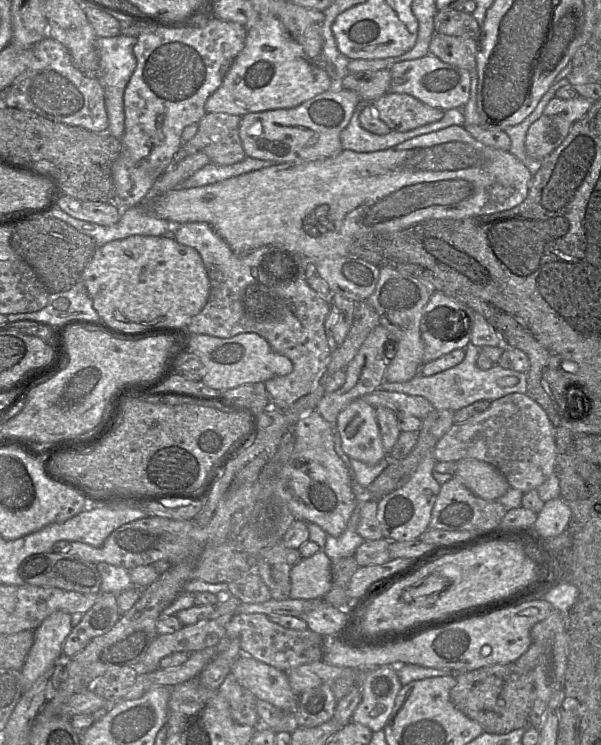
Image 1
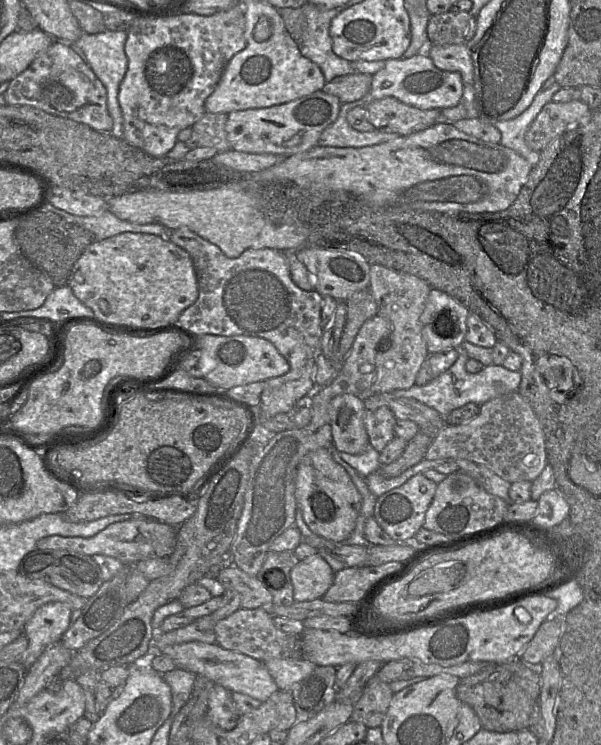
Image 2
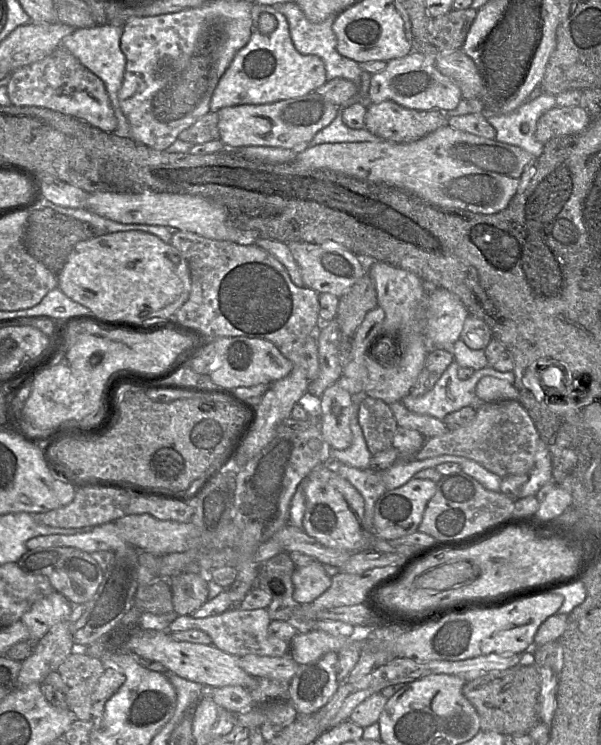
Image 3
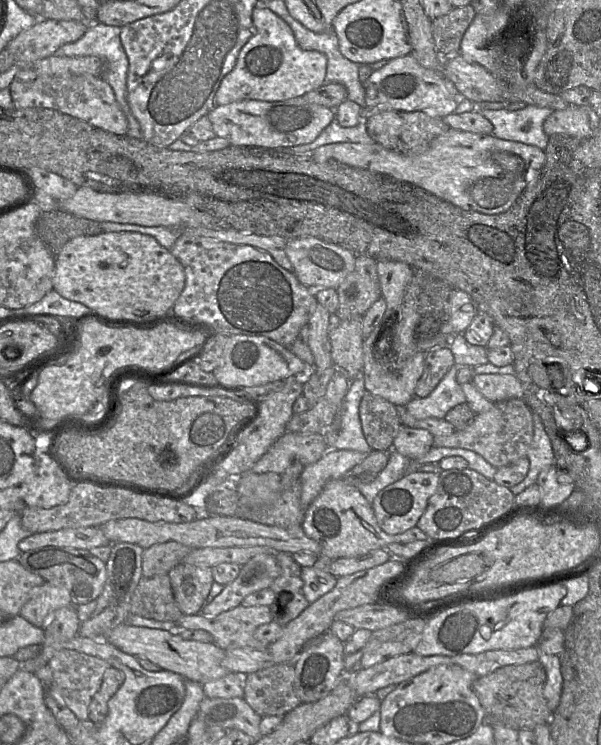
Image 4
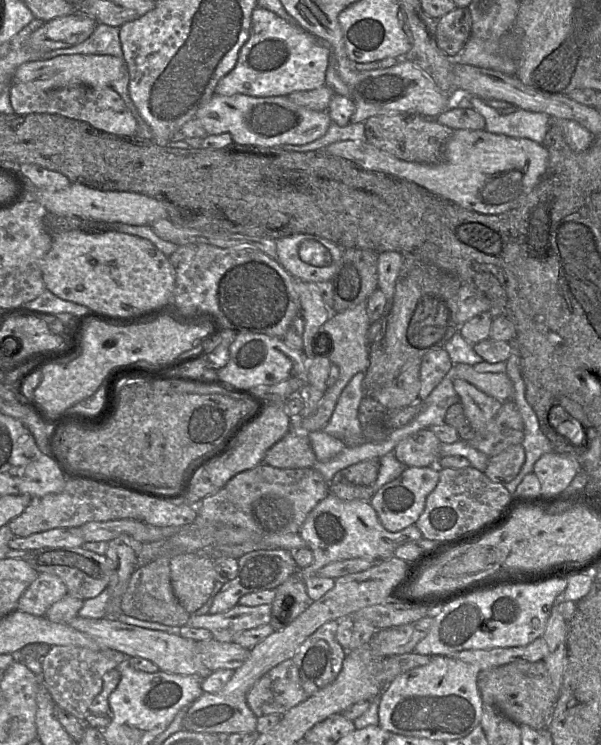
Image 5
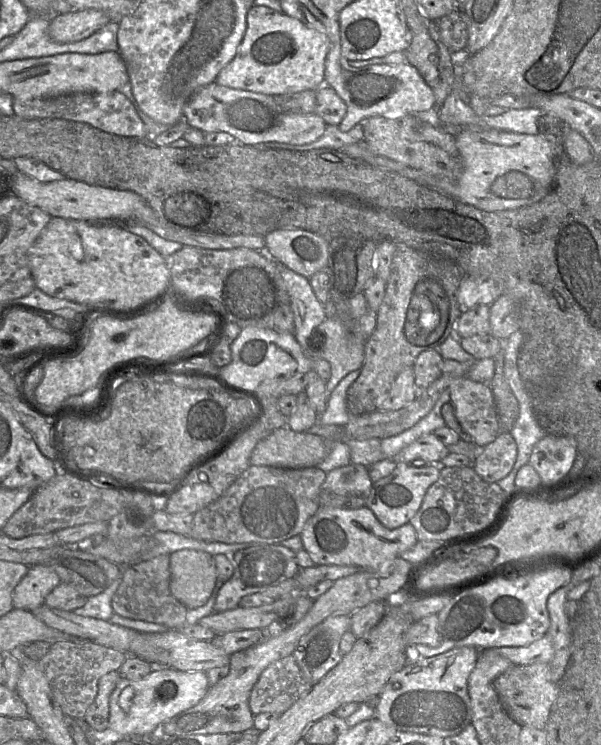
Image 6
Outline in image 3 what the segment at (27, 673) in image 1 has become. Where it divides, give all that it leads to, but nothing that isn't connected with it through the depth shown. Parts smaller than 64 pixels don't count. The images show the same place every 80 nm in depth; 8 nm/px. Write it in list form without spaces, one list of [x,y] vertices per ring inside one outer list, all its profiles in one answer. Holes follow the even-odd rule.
[[[57,591],[36,601],[21,618],[28,628],[30,642],[36,644],[55,624],[69,621],[72,604]]]

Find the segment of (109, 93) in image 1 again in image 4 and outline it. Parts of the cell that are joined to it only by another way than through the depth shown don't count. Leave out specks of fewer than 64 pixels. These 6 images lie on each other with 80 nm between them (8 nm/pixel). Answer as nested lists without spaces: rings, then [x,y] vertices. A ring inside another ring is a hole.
[[[100,22],[90,23],[88,24],[86,32],[80,39],[63,45],[50,56],[96,56],[103,59],[107,63],[107,67],[101,77],[113,89],[115,98],[128,120],[128,132],[126,135],[132,138],[139,138],[139,132],[134,120],[136,117],[133,115],[127,100],[128,58],[121,44],[120,34],[121,27],[119,26],[106,25]]]

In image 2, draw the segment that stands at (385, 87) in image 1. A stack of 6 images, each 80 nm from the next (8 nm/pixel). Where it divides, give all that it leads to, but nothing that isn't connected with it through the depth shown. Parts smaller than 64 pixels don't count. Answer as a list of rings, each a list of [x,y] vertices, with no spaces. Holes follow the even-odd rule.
[[[354,73],[334,78],[325,84],[323,92],[337,97],[340,102],[354,102],[368,95],[371,89],[372,75]]]

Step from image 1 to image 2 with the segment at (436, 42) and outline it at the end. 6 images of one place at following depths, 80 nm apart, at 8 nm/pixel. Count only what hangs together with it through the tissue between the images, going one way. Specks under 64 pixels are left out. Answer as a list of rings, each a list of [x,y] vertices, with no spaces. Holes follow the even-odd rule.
[[[429,43],[428,56],[441,70],[458,72],[464,85],[474,82],[474,66],[466,44],[439,45]]]

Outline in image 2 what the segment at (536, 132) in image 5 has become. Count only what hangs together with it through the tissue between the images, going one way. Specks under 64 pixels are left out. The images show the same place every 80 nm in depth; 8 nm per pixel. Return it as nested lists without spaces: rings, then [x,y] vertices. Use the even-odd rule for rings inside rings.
[[[554,83],[550,88],[540,91],[531,105],[520,115],[510,120],[499,121],[494,126],[501,133],[501,144],[511,148],[525,158],[533,167],[539,160],[540,153],[530,149],[525,143],[525,133],[542,107],[552,101],[553,95],[561,89]]]

